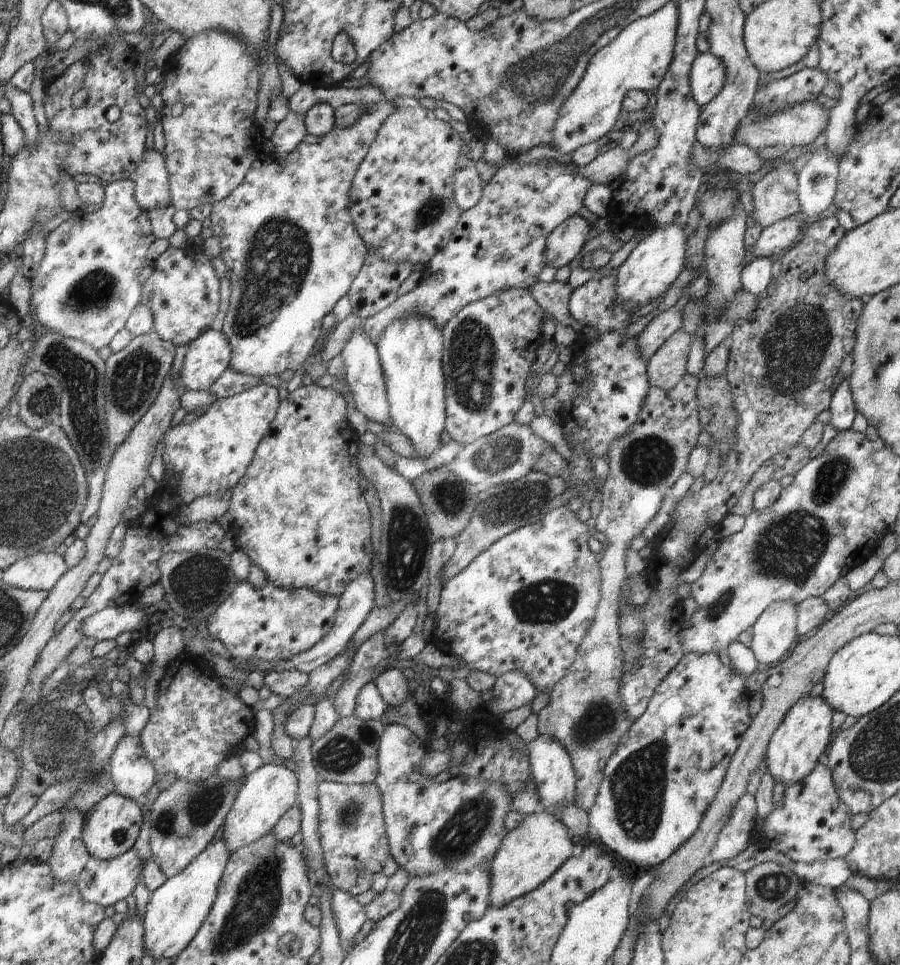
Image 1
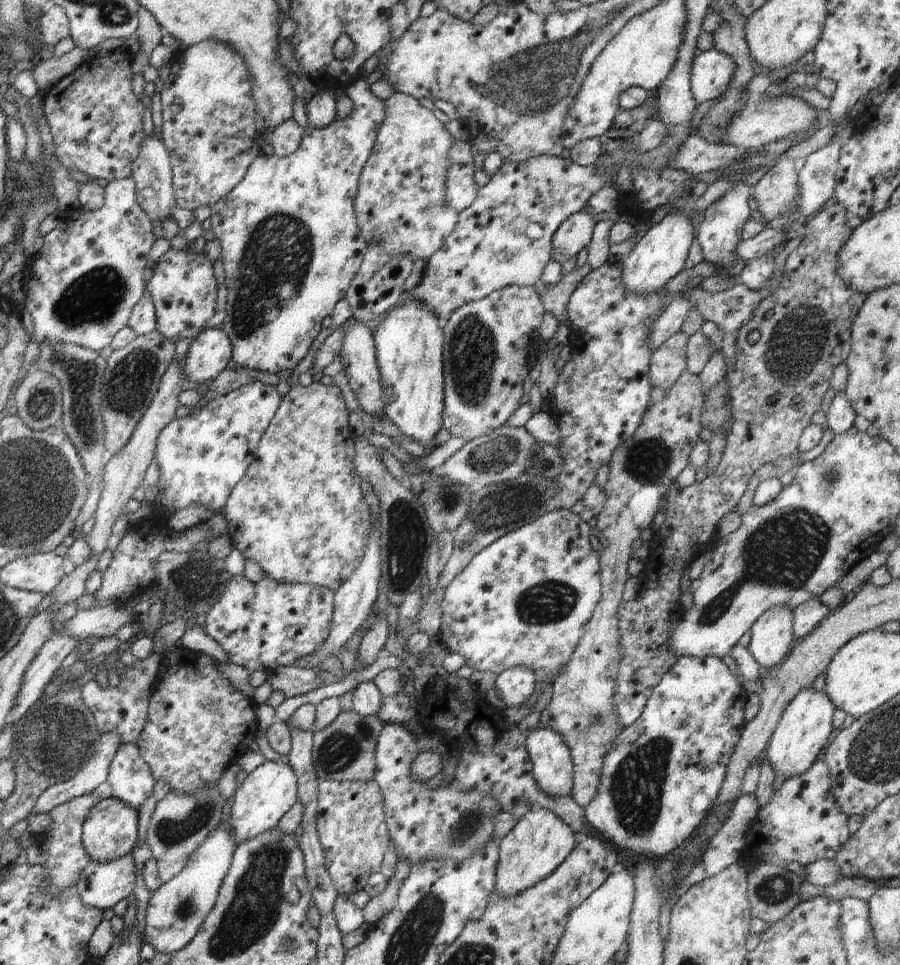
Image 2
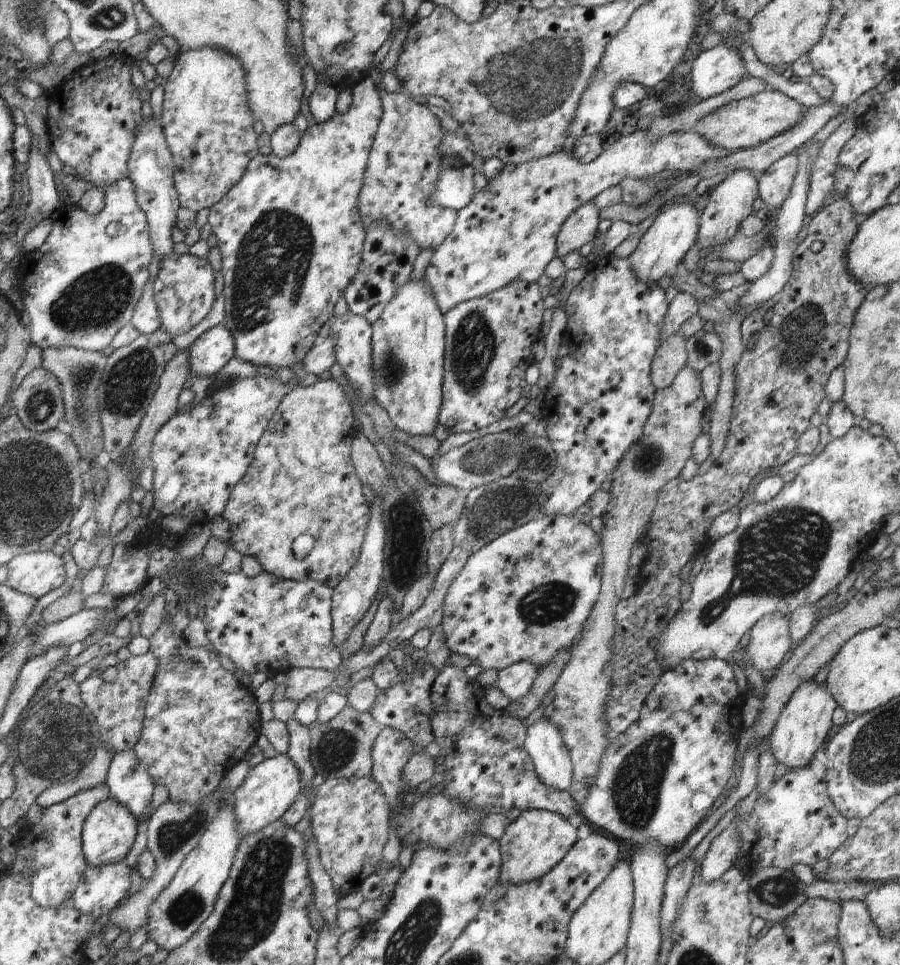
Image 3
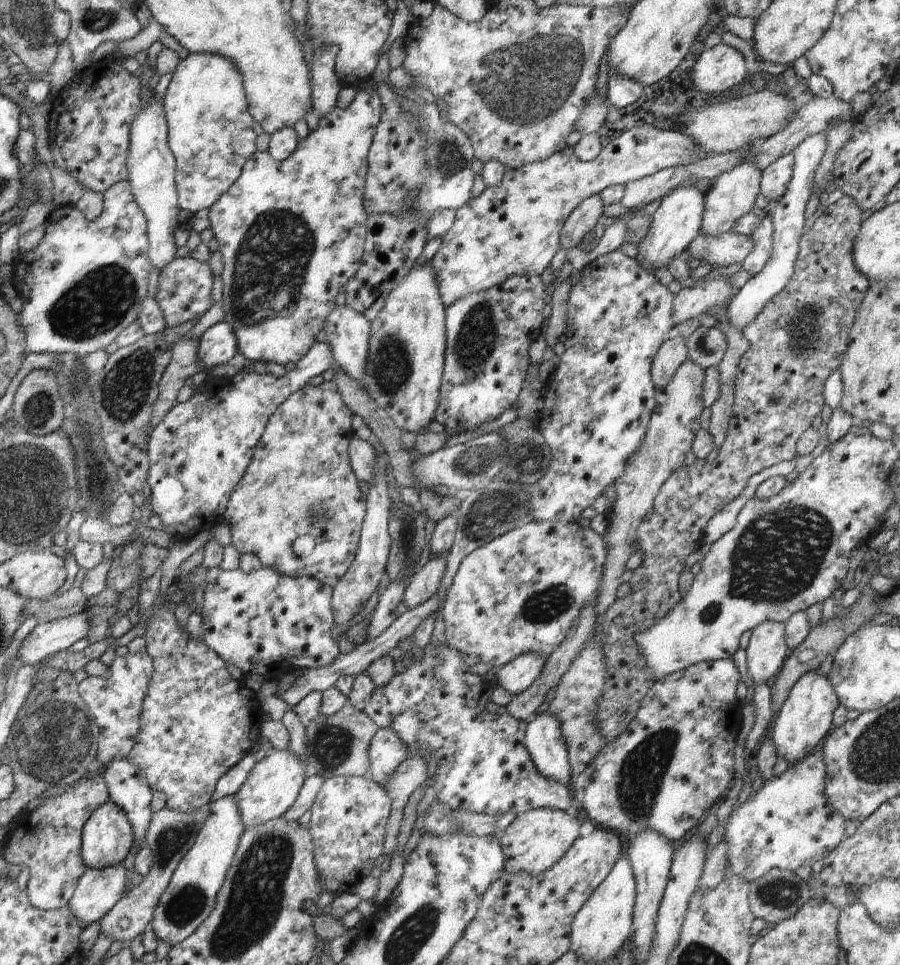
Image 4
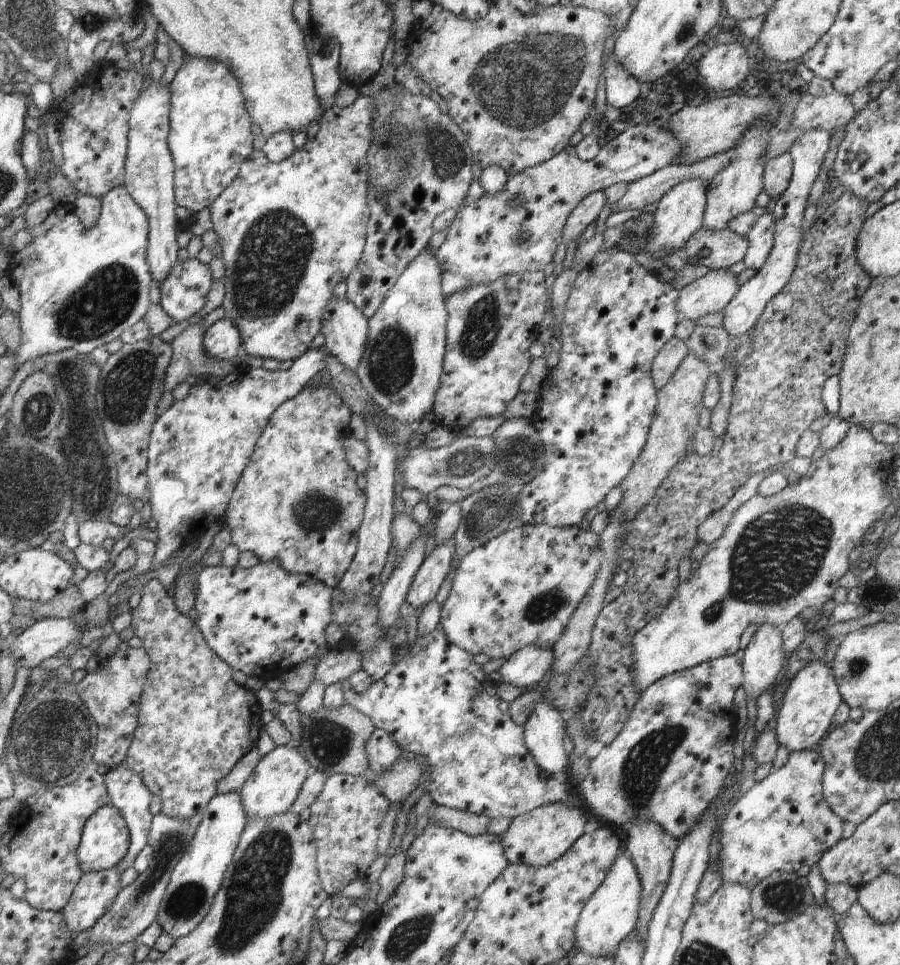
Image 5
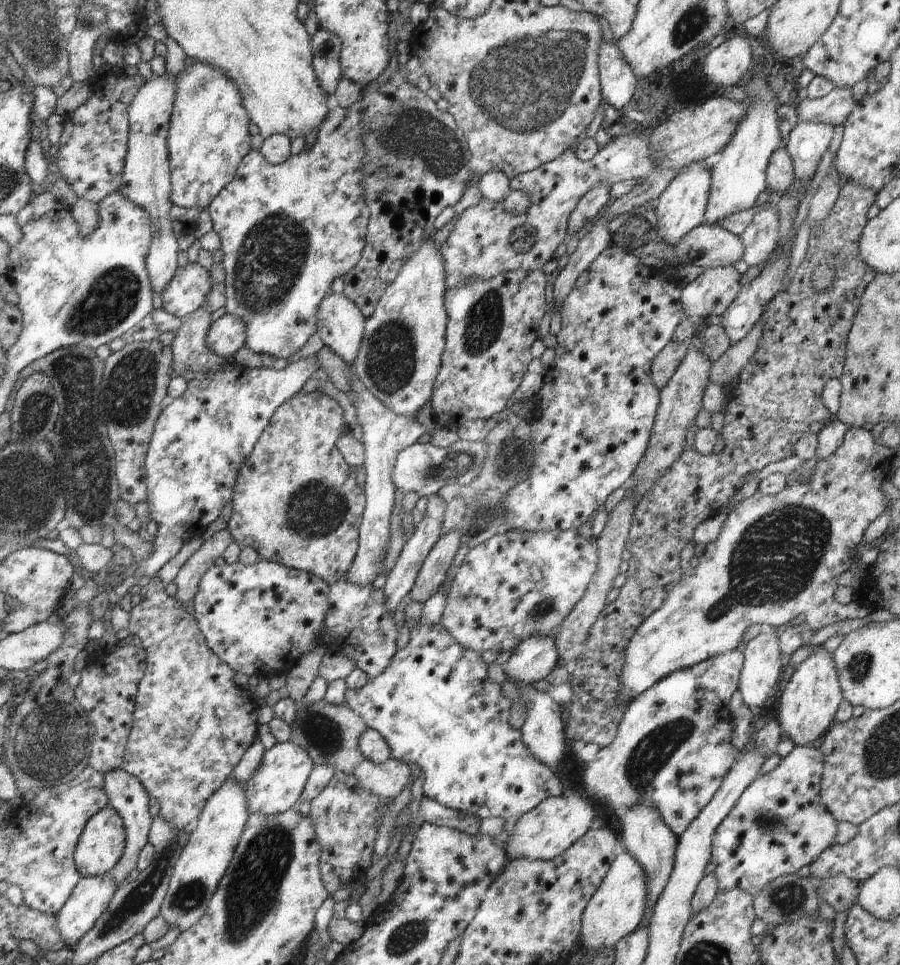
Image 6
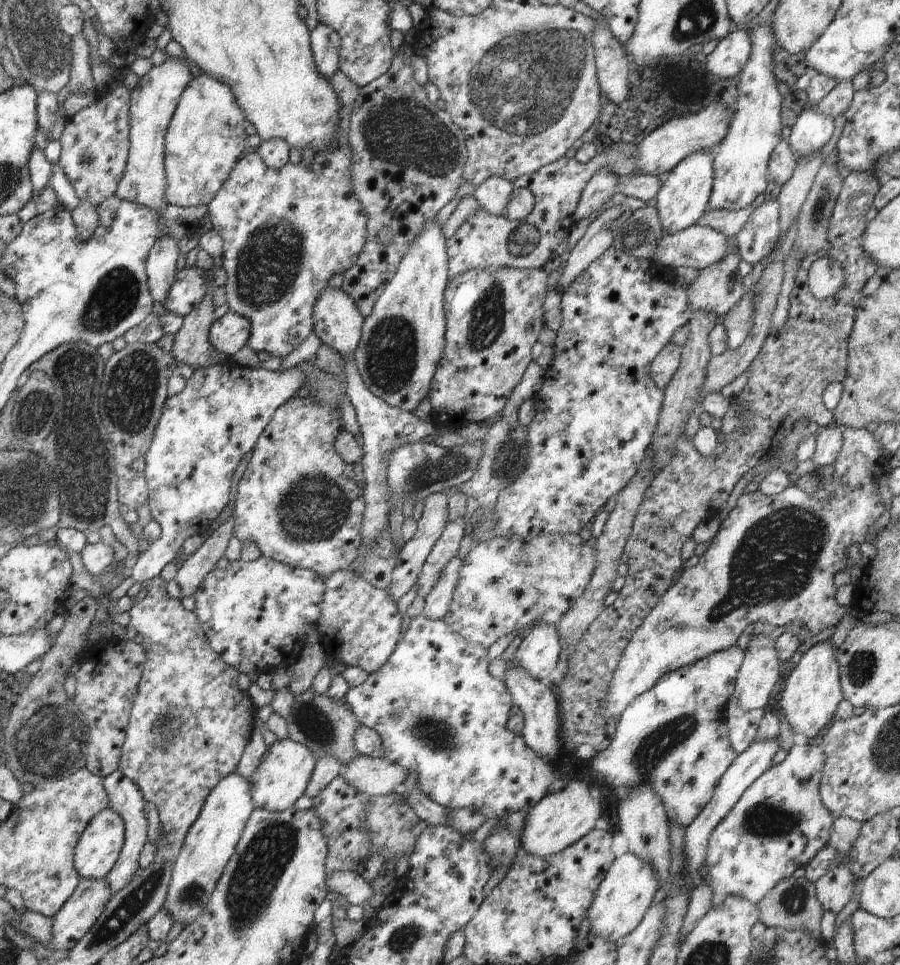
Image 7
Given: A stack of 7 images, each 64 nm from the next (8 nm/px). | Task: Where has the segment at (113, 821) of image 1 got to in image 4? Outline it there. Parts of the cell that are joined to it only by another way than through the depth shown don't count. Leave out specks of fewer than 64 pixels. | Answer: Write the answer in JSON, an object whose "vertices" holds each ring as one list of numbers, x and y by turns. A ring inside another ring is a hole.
{"vertices":[[111,800,98,806,83,826,81,856,87,868,104,869,121,864,133,845,134,830,130,826,130,820,124,814,124,810]]}

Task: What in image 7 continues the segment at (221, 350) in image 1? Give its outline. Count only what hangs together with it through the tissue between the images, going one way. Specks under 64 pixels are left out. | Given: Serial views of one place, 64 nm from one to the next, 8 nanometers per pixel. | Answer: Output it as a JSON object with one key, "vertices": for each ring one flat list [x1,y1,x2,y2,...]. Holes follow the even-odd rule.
{"vertices":[[228,311,212,323,209,341,215,351,232,357,240,348,247,345,249,334,250,320]]}

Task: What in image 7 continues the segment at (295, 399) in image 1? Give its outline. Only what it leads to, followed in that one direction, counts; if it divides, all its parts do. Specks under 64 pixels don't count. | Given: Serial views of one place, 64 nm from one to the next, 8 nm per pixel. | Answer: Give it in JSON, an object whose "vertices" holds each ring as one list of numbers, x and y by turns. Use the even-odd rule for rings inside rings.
{"vertices":[[292,397,280,406,280,408,274,412,268,426,266,426,264,432,262,432,256,441,256,446,253,448,247,468,238,483,238,495,235,499,233,510,235,524,233,536,238,538,240,542,254,542,254,544,258,546,258,550,262,552,263,557,271,558,276,562,284,563,294,568,312,570,312,572,321,576,322,579,328,578,330,574,334,574,334,572,338,572,338,570,351,568,354,564,356,556,358,556,358,547,361,546,360,530,362,528,363,512,366,508,363,488,360,488,354,481,355,475,353,466,346,464,334,448,336,436,338,436,342,430,341,416,342,411,340,411,339,408,332,410,330,404,318,404,318,402,314,402,311,397]]}

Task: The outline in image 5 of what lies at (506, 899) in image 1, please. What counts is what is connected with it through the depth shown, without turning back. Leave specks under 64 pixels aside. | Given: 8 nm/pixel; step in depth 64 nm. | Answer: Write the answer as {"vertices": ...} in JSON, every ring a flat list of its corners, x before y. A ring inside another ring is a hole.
{"vertices":[[577,799,572,808,567,804,545,804,526,814,513,818,511,826,502,835,502,850,508,864,526,864,534,868,542,868,558,860,574,841,584,834,584,824,590,814,584,803]]}

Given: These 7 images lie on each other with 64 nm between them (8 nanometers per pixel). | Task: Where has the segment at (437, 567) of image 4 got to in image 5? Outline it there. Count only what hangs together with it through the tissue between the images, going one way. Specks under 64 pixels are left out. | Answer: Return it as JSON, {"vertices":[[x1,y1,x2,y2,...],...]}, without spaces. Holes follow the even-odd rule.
{"vertices":[[453,540,437,546,421,564,406,594,406,603,421,608,432,602,450,570,454,554]]}

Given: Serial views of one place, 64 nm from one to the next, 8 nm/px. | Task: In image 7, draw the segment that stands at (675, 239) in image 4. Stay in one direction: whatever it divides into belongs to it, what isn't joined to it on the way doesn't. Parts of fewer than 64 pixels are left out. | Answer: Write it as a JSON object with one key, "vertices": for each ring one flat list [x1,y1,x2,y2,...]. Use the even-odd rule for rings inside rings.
{"vertices":[[694,152,684,158,672,172,663,176,658,194,656,208,662,231,674,234,698,224,702,214,707,211,714,180,712,152]]}

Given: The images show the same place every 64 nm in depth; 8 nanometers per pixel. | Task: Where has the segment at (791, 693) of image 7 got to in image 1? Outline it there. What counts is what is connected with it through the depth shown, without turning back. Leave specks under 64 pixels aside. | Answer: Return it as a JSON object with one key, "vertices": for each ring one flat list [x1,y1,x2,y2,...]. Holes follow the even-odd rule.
{"vertices":[[810,695,800,698,788,710,786,718,770,739,765,758,764,770,772,776,774,784,782,783,784,786,794,784,812,774,812,770,816,770,818,759,826,752,835,735,831,729,834,711,824,698,821,696,811,698]]}

